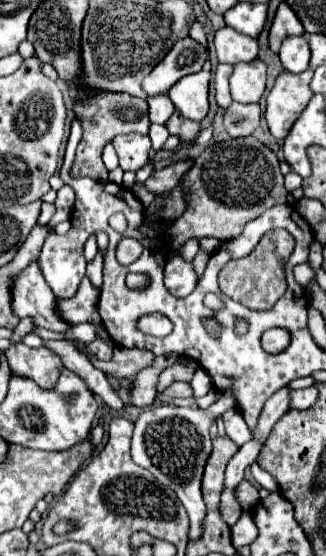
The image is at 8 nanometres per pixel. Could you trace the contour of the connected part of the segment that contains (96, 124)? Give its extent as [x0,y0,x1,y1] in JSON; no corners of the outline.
[71,91,149,181]

